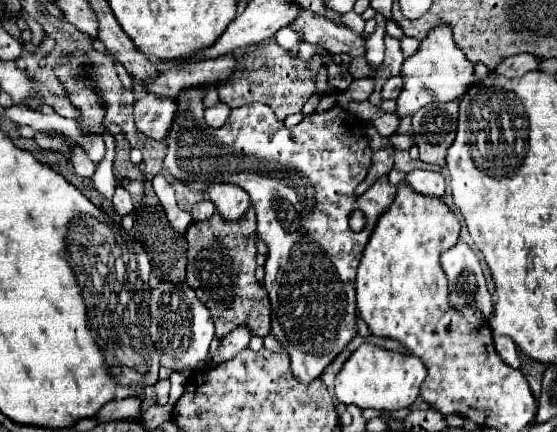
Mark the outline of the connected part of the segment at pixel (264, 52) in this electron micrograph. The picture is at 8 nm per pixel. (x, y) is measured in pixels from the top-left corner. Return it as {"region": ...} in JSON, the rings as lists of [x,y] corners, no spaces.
{"region":[[[272,37],[266,43],[248,47],[240,57],[236,57],[236,65],[236,71],[228,79],[224,79],[220,87],[216,87],[220,101],[230,107],[242,107],[252,101],[268,103],[274,109],[274,115],[284,121],[288,115],[300,113],[304,103],[314,95],[316,75],[322,67],[322,59],[320,55],[314,55],[308,61],[302,61],[300,55],[284,51]]]}

